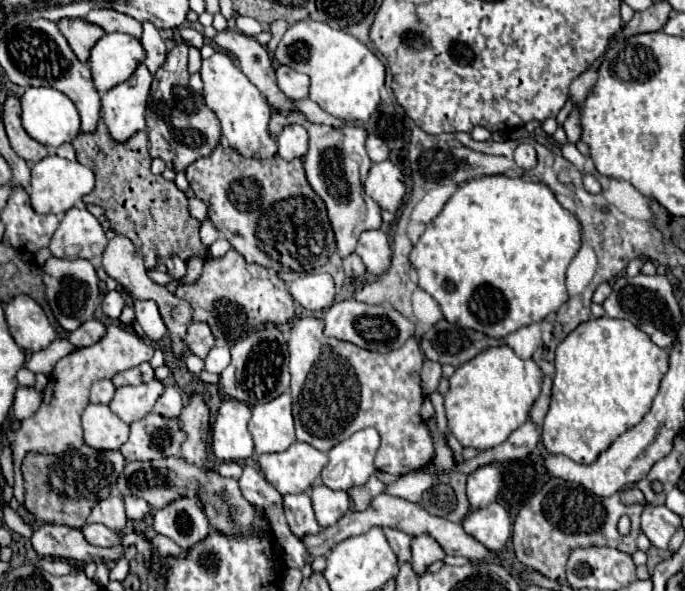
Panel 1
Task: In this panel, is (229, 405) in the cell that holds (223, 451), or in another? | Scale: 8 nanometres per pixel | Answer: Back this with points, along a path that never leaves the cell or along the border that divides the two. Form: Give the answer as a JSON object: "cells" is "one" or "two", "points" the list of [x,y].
{"cells":"one","points":[[225,441]]}

